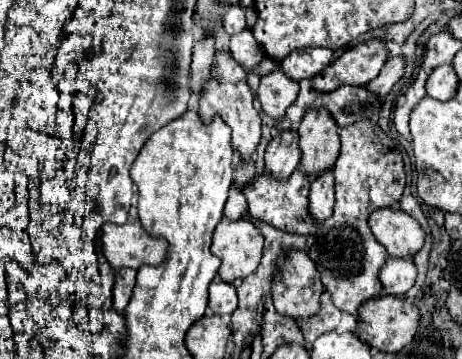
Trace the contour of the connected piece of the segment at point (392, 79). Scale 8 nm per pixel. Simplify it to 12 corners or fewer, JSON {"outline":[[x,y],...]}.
{"outline":[[393,56],[367,84],[379,98],[403,78],[407,60]]}

